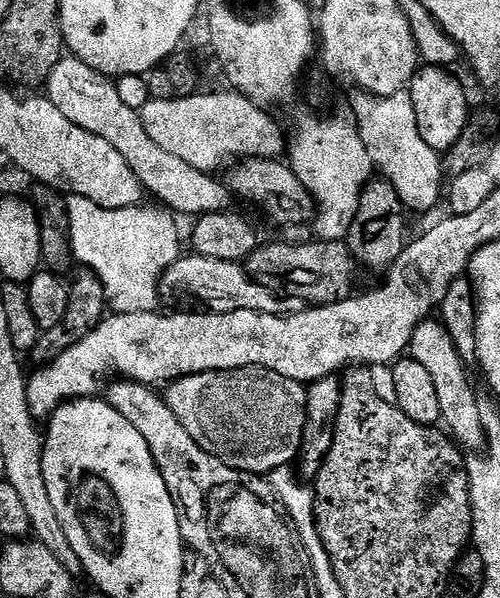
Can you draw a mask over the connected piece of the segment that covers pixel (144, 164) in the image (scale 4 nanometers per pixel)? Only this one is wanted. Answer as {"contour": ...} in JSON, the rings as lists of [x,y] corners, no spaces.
{"contour":[[[63,58],[51,70],[43,88],[55,110],[63,113],[63,118],[75,122],[75,126],[83,126],[83,130],[91,134],[99,134],[99,138],[105,138],[111,146],[115,146],[115,150],[119,150],[119,154],[127,160],[127,166],[131,166],[135,178],[139,178],[142,189],[148,195],[150,192],[158,205],[174,214],[182,212],[192,218],[200,218],[207,212],[224,212],[230,207],[231,193],[216,175],[187,166],[187,162],[151,142],[138,109],[120,100],[117,85],[110,77],[91,70],[91,66],[82,60]]]}

